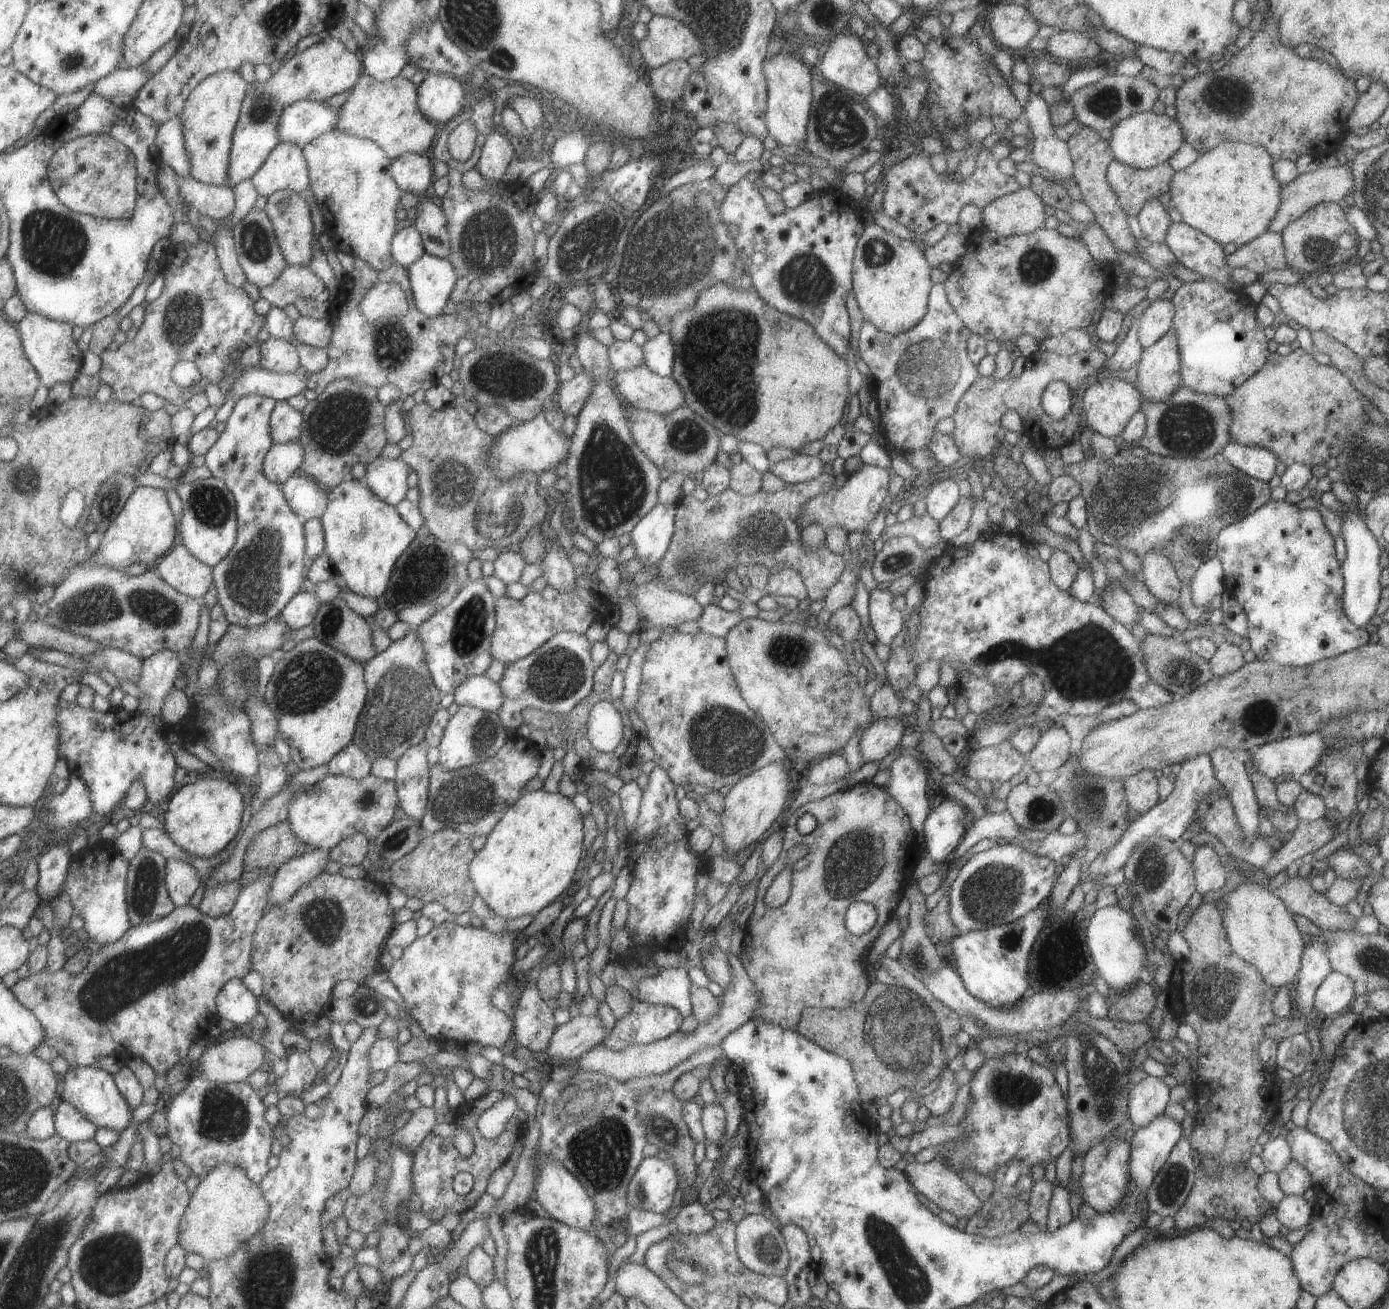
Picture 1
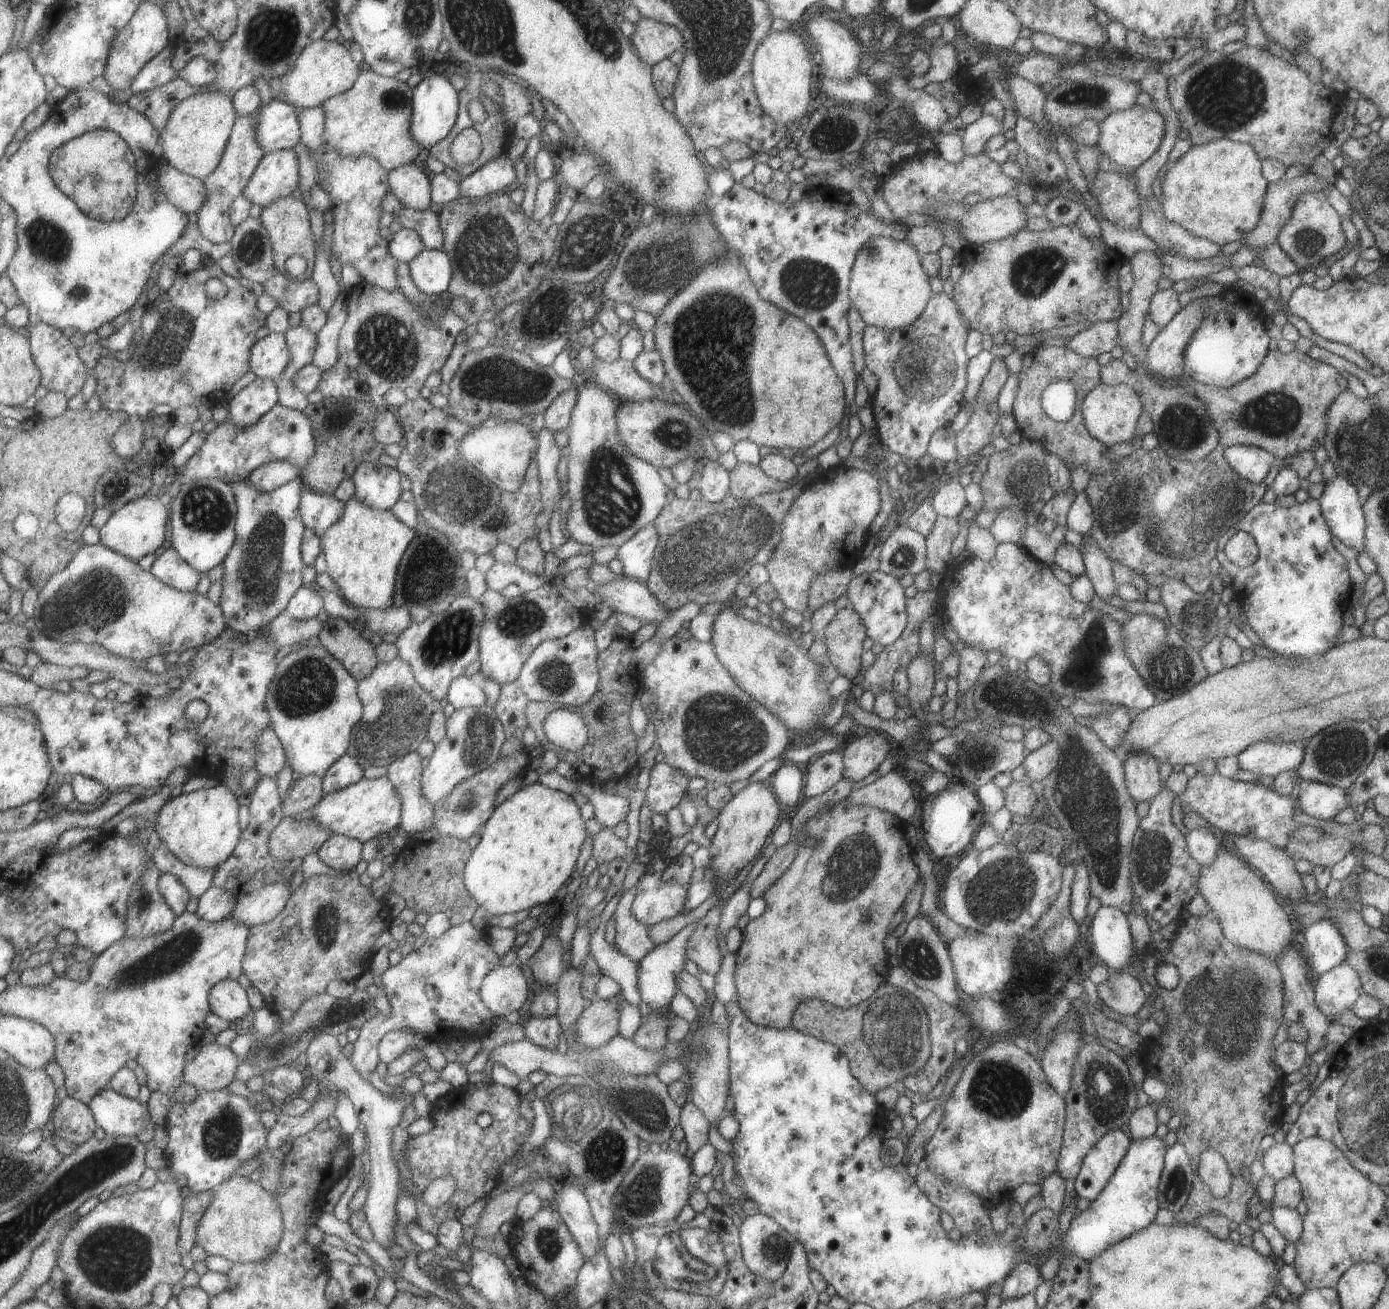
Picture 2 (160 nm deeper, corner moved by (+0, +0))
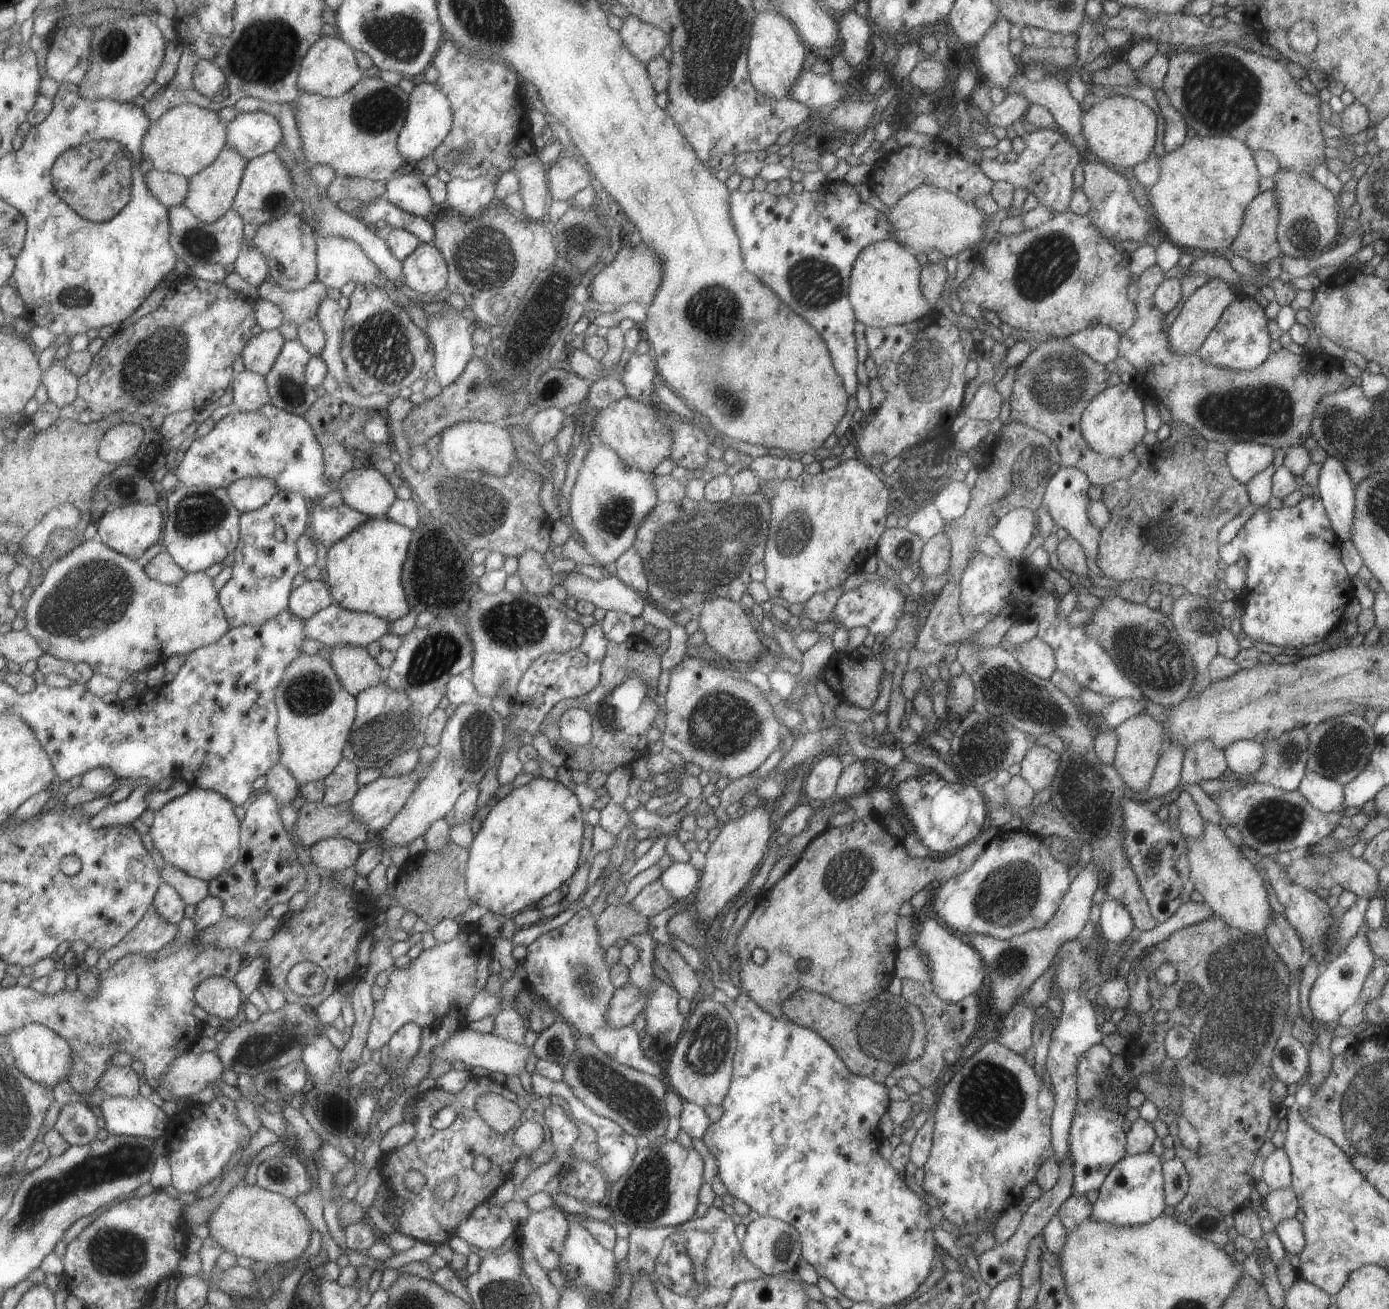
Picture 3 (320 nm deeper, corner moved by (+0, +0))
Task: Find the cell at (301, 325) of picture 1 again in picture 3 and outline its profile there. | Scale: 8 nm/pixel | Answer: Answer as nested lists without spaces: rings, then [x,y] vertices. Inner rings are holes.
[[[299,340],[286,341],[273,370],[266,375],[272,403],[280,409],[305,417],[318,401],[317,390],[309,386],[306,368],[311,351]]]

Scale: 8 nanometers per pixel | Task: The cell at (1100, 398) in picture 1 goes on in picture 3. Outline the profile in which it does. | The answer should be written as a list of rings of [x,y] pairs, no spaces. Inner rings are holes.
[[[1120,382],[1098,392],[1087,403],[1080,416],[1080,431],[1091,450],[1106,457],[1119,458],[1141,443],[1147,430],[1144,423],[1144,403],[1137,388],[1137,383]]]

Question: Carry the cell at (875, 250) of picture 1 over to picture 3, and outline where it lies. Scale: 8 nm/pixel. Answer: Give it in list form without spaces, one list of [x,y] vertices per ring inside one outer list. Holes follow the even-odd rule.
[[[893,239],[872,242],[859,251],[847,291],[856,320],[867,327],[883,328],[916,321],[936,311],[920,291],[921,266],[914,255]]]

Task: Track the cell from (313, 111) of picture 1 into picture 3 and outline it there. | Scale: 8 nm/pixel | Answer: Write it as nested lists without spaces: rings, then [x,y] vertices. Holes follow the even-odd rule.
[[[263,111],[239,113],[228,124],[227,144],[249,161],[273,151],[283,139],[279,119]]]

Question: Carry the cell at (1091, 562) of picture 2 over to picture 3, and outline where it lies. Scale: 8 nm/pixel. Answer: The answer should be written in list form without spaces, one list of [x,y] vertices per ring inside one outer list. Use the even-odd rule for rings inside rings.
[[[1061,466],[1059,470],[1047,481],[1041,505],[1047,509],[1054,522],[1055,528],[1065,529],[1081,546],[1086,558],[1095,560],[1100,530],[1091,526],[1086,510],[1090,503],[1087,497],[1087,488],[1090,482],[1087,475],[1077,469]]]

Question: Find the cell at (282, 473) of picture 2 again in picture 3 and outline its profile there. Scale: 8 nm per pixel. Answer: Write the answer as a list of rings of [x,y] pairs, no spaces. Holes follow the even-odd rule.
[[[245,477],[228,486],[231,500],[241,514],[259,510],[280,488],[267,477]]]

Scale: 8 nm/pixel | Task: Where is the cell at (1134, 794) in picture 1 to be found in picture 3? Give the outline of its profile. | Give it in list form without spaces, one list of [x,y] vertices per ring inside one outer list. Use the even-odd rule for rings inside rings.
[[[1138,714],[1129,717],[1127,720],[1120,722],[1112,729],[1116,736],[1116,747],[1114,752],[1114,759],[1112,765],[1115,767],[1117,774],[1123,779],[1123,782],[1129,792],[1139,792],[1145,790],[1153,769],[1155,768],[1161,744],[1163,744],[1164,730],[1159,721],[1155,721],[1151,715]]]

